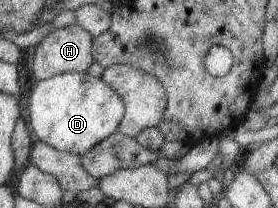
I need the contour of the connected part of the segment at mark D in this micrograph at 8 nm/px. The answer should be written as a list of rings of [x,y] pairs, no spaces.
[[[86,72],[59,73],[45,80],[37,80],[28,97],[32,137],[54,149],[77,155],[116,131],[124,112],[124,102],[118,92],[101,77]]]

